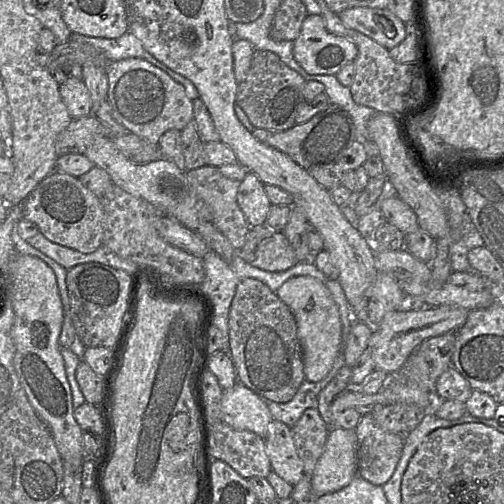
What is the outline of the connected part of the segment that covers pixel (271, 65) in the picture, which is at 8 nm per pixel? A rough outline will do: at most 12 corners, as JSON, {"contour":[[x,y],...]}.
{"contour":[[255,50],[236,105],[255,128],[287,130],[306,81]]}

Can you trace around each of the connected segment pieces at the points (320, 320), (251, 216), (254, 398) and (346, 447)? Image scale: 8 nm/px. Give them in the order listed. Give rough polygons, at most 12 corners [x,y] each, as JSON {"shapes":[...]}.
{"shapes":[[[301,276],[276,295],[294,315],[305,379],[341,354],[343,323],[323,282]],[[254,173],[236,200],[251,227],[265,225],[272,204]],[[237,383],[220,400],[222,421],[265,440],[273,420],[262,397]],[[331,428],[311,476],[315,497],[358,476],[355,429]]]}

